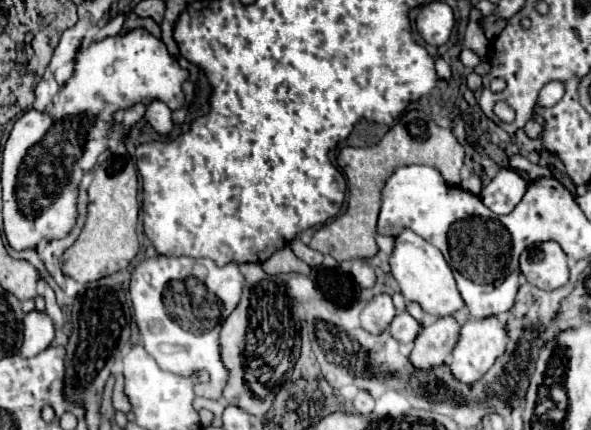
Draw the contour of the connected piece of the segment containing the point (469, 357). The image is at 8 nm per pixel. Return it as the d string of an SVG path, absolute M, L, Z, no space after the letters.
M495 316L483 318L483 320L471 320L471 322L463 324L461 332L459 332L459 340L451 352L451 362L449 362L449 370L451 370L453 378L467 386L475 384L493 366L495 358L499 358L499 354L503 354L505 344L507 344L505 328L499 326Z

